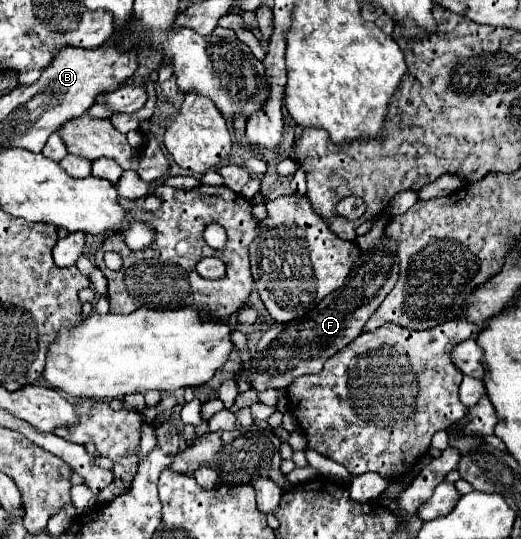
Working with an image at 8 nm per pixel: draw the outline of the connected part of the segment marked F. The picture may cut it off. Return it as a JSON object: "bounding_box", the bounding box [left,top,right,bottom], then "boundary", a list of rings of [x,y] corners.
{"bounding_box":[235,234,399,392],"boundary":[[[383,234],[369,250],[361,252],[355,266],[351,268],[351,274],[347,276],[345,288],[339,288],[327,298],[323,298],[323,302],[319,302],[319,306],[307,318],[299,318],[289,324],[275,324],[271,330],[267,330],[257,342],[255,346],[257,350],[251,356],[249,364],[241,364],[239,370],[235,372],[235,380],[239,380],[239,372],[245,372],[251,388],[263,392],[267,388],[285,388],[299,376],[317,374],[319,370],[323,370],[323,364],[335,352],[345,348],[351,340],[355,340],[361,334],[369,316],[393,290],[397,276],[399,276],[399,258],[395,240]]]}

